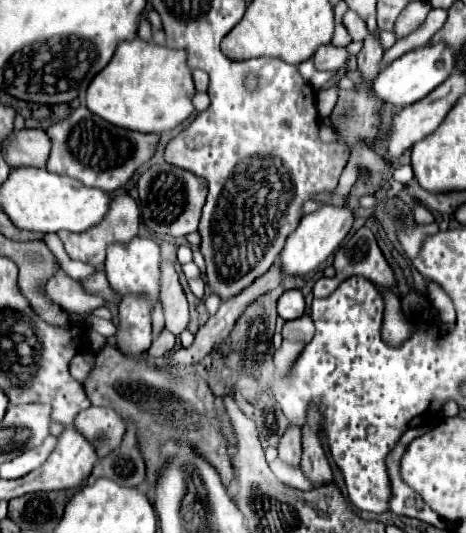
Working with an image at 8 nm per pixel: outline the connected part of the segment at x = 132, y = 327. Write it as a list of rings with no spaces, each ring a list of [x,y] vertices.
[[[125,296],[119,304],[115,342],[121,354],[135,358],[151,346],[151,304],[139,296]]]

